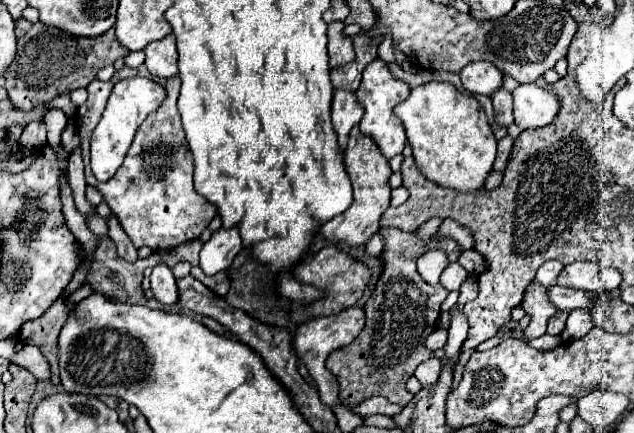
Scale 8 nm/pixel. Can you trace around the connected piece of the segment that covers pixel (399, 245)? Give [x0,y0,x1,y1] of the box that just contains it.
[327,228,463,406]

